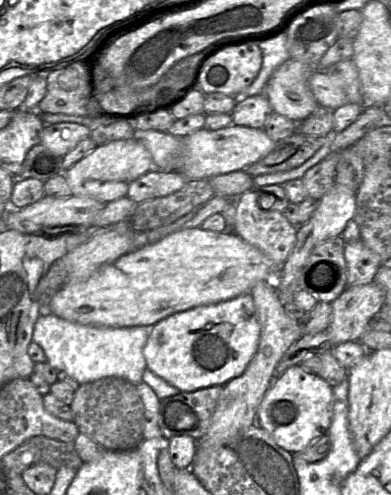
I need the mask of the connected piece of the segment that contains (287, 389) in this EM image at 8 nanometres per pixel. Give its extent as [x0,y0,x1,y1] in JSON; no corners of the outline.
[257,365,333,454]

